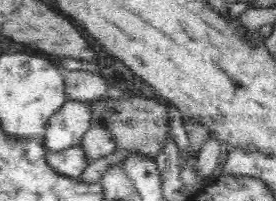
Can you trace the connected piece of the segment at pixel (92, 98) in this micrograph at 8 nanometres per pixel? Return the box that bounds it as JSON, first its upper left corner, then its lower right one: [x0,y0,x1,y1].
[65,70,115,102]

